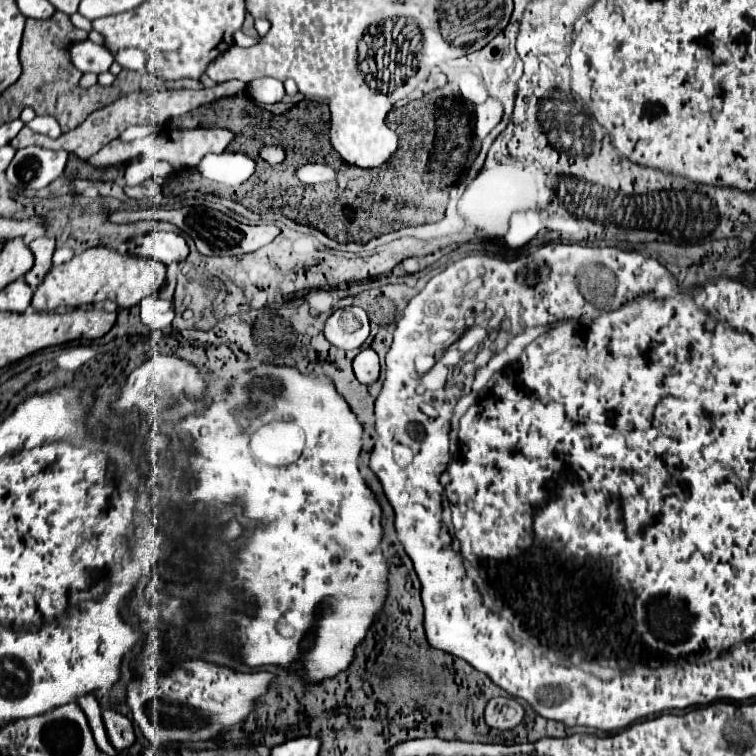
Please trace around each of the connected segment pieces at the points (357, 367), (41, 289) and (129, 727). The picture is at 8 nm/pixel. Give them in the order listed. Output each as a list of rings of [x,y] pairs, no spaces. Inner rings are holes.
[[[361,349],[361,353],[353,359],[353,371],[355,377],[363,383],[363,385],[371,385],[379,379],[379,357],[373,349]]]
[[[93,247],[71,261],[53,267],[43,283],[33,293],[33,309],[53,311],[57,307],[81,307],[89,303],[103,303],[105,299],[115,301],[119,307],[133,307],[143,297],[153,295],[165,283],[165,265],[155,259],[143,259],[135,255],[121,255],[107,247]]]
[[[103,711],[103,723],[117,751],[131,747],[131,743],[135,741],[135,733],[133,733],[133,723],[125,715],[119,715],[115,711]]]

